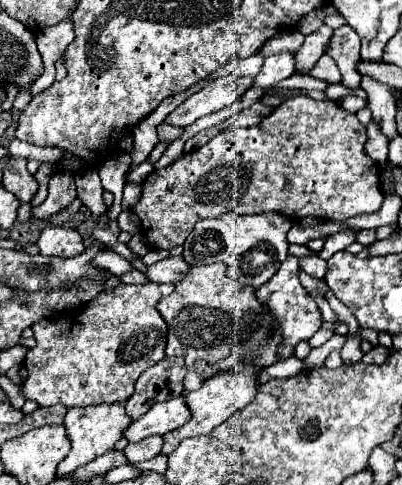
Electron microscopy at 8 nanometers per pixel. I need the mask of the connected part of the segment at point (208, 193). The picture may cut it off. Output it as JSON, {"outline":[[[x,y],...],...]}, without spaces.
{"outline":[[[306,94],[294,96],[290,100],[284,100],[270,116],[262,118],[262,122],[258,126],[252,128],[236,128],[236,130],[224,130],[218,136],[214,136],[208,144],[200,146],[194,152],[184,154],[182,158],[178,158],[176,162],[172,162],[166,168],[154,170],[144,182],[142,182],[142,194],[140,200],[132,206],[132,212],[140,218],[142,222],[142,234],[148,238],[148,244],[156,250],[164,248],[164,250],[172,250],[174,246],[184,244],[186,236],[194,230],[194,224],[206,216],[214,218],[220,216],[224,212],[236,212],[236,214],[262,214],[262,212],[278,212],[286,218],[322,218],[322,220],[336,220],[336,222],[344,222],[352,216],[360,216],[360,214],[370,214],[376,212],[382,206],[384,200],[384,192],[380,188],[380,168],[378,164],[368,158],[368,154],[364,152],[364,142],[366,142],[366,128],[358,122],[356,114],[342,110],[336,102],[322,102],[322,100],[314,100]]]}

